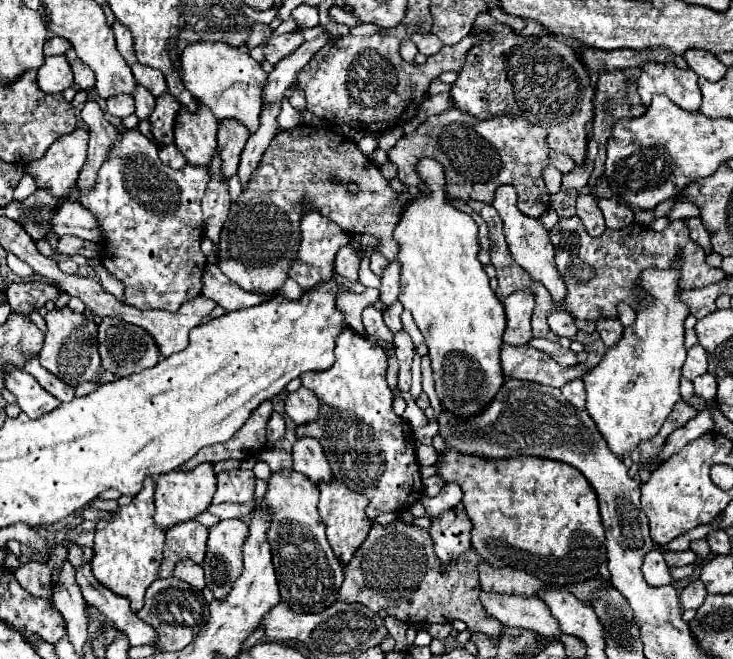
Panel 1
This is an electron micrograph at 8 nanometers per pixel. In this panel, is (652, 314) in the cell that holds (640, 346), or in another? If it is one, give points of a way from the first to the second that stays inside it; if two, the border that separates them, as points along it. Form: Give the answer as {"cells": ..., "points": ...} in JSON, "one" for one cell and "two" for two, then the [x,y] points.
{"cells":"one","points":[[648,343]]}

